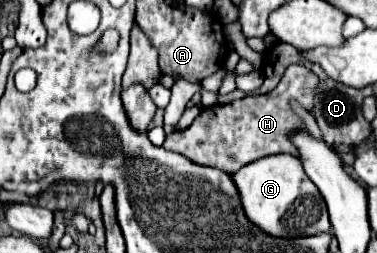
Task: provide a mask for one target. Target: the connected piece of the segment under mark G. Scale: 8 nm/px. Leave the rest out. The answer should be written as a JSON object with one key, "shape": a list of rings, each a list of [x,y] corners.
{"shape":[[[290,153],[268,155],[244,165],[232,179],[238,185],[246,217],[260,229],[266,229],[266,233],[272,233],[274,237],[300,237],[330,231],[326,203],[318,187],[304,173],[298,157],[292,157]]]}

